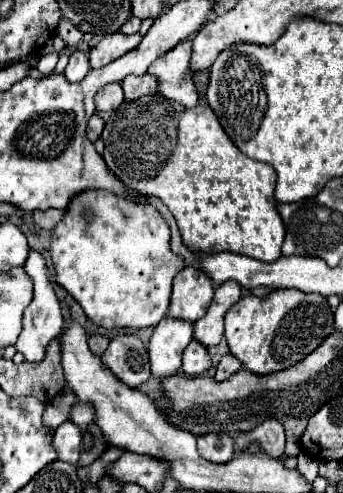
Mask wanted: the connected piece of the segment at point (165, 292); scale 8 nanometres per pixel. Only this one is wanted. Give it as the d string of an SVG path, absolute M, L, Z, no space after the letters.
M82 190L76 194L64 218L54 226L50 256L56 282L82 306L84 314L104 328L146 328L156 326L168 312L172 280L186 266L184 258L170 250L170 226L152 206L138 206L110 190Z

